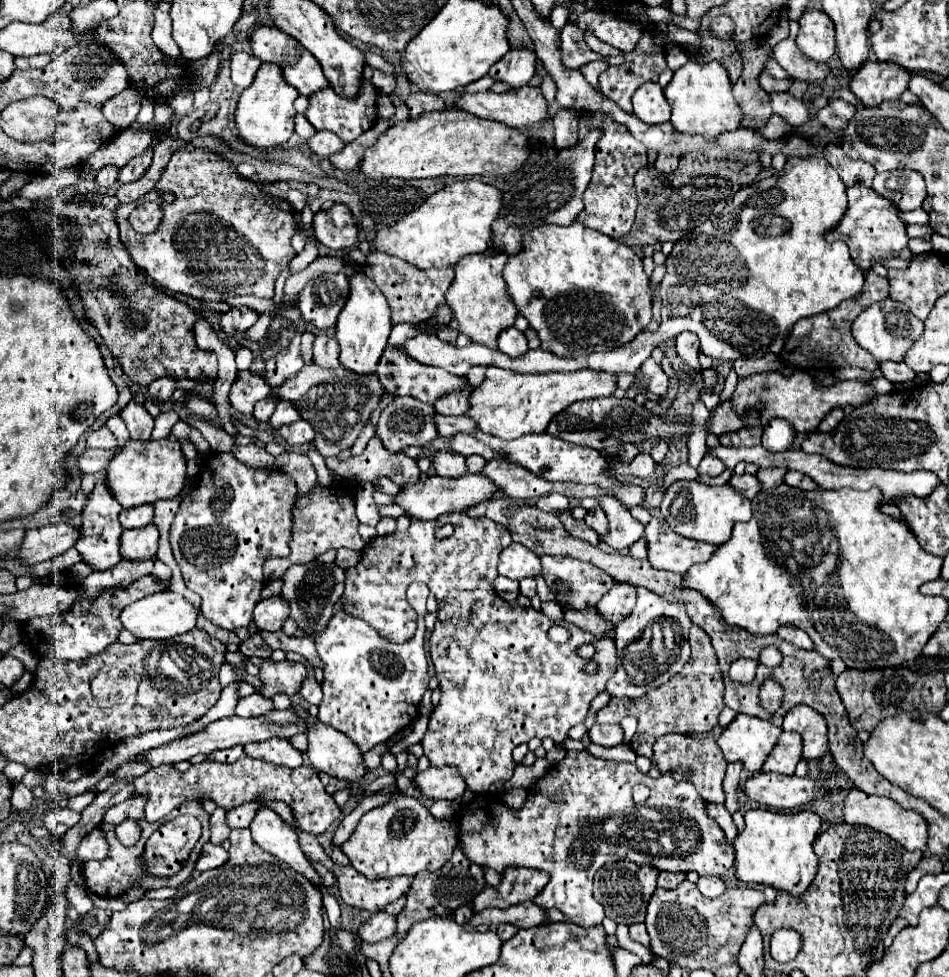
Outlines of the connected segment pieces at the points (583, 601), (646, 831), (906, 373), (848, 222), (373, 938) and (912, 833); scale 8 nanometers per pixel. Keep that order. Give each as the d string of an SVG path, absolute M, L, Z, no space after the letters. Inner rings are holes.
M541 556L541 564L547 586L559 588L573 608L597 606L601 596L615 584L615 578L595 564L569 556Z
M569 750L567 756L565 756L561 762L553 764L553 766L547 770L547 774L545 774L541 780L537 780L537 782L529 788L529 800L525 802L525 808L521 808L521 810L515 812L515 810L505 808L501 802L497 804L495 796L491 796L491 794L479 794L479 796L475 796L473 802L461 806L461 812L459 812L459 826L461 826L459 844L461 844L461 848L465 848L465 854L467 854L469 860L473 860L473 862L479 864L479 866L489 866L489 868L497 870L499 874L503 874L503 870L505 870L507 866L525 866L525 868L539 868L539 870L545 870L545 872L551 876L551 880L549 880L549 884L543 888L543 892L537 896L535 904L541 904L541 908L557 908L557 910L561 910L561 912L567 916L567 920L571 920L573 924L585 926L585 928L587 928L587 926L601 924L601 920L605 918L603 906L601 906L597 900L593 900L593 876L595 876L595 872L597 872L603 864L607 864L607 862L631 860L631 862L635 862L635 864L639 864L639 866L655 866L657 870L669 870L669 872L691 872L691 870L695 870L699 876L723 876L723 874L733 866L733 860L735 860L735 850L725 842L725 836L723 836L721 828L709 818L707 808L705 808L705 800L701 800L701 796L697 794L697 790L695 790L695 786L693 786L691 782L687 782L687 780L675 780L675 778L669 776L669 774L663 774L663 776L659 776L659 778L651 778L651 776L647 776L647 774L641 774L635 764L629 764L629 762L613 762L613 760L601 760L601 758L589 756L587 752L577 752L577 750ZM635 784L645 784L647 788L651 788L651 796L647 798L647 802L643 802L643 804L635 804L635 802L633 802L633 798L631 798L631 788L633 788Z
M901 362L901 364L879 364L879 368L881 368L883 376L889 382L893 382L893 384L897 384L897 382L909 382L909 380L913 380L917 376L915 370L911 370L905 362Z
M863 184L849 186L847 198L847 212L839 224L825 234L825 240L843 240L851 250L853 262L861 270L869 270L875 262L881 262L885 268L905 268L905 264L909 264L911 250L907 248L909 238L905 234L905 224L897 218L897 208Z
M379 910L359 928L359 936L365 942L373 944L391 938L395 934L395 928L397 928L397 918L393 914L387 914L385 910Z
M853 788L845 802L843 802L843 820L851 826L869 826L877 832L883 832L887 836L891 836L893 840L897 840L901 846L905 846L907 850L927 850L927 824L923 820L921 814L911 812L901 808L895 800L891 798L881 798L881 796L871 796L861 792L859 788Z

